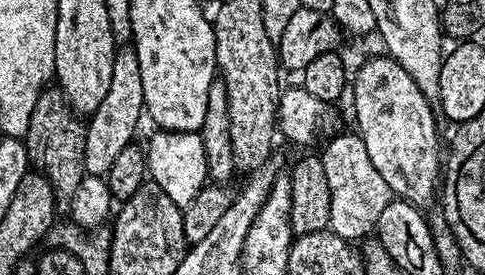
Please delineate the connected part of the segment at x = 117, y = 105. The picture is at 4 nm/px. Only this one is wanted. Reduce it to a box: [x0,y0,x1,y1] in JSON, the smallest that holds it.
[85,45,144,176]

